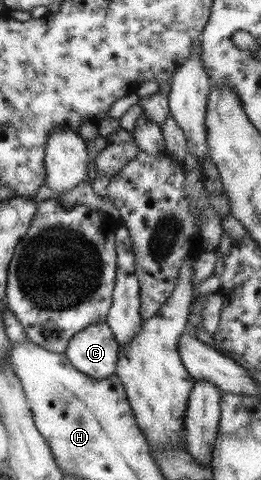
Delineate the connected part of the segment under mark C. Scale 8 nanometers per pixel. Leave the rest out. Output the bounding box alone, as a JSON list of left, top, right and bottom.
[64,323,119,379]

